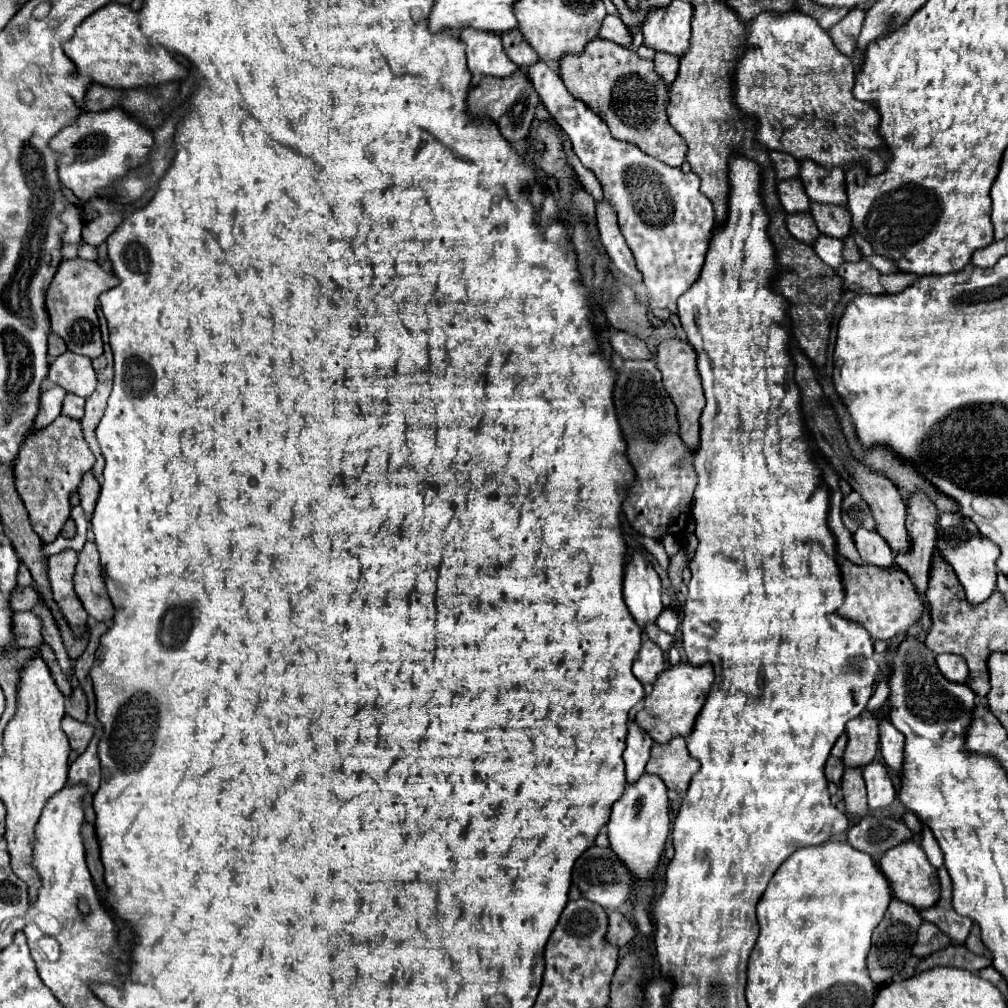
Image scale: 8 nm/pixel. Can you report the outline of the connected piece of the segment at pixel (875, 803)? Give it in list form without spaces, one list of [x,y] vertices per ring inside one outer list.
[[[870,762],[868,766],[864,766],[864,780],[868,786],[868,806],[870,808],[884,808],[892,804],[896,790],[882,762]]]

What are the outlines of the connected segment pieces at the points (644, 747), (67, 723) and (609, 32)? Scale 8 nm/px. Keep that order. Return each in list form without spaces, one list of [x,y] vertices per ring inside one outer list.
[[[634,718],[628,722],[628,736],[626,736],[626,750],[624,750],[624,762],[626,762],[626,778],[628,784],[636,782],[644,774],[644,766],[650,758],[650,748],[654,740],[644,732]]]
[[[64,716],[62,730],[70,738],[70,756],[68,756],[68,760],[74,762],[86,750],[88,742],[90,742],[90,738],[94,734],[94,728],[90,724],[86,724],[86,722],[78,722],[78,720],[70,718],[70,716]]]
[[[606,14],[604,22],[600,24],[598,36],[604,38],[604,40],[612,40],[612,42],[616,42],[616,44],[622,44],[622,46],[632,48],[632,36],[630,36],[626,24],[620,20],[620,16]]]

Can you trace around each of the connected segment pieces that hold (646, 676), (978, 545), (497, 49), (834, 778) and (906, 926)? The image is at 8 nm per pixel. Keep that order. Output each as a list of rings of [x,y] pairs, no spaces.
[[[644,638],[642,640],[642,648],[634,660],[634,676],[642,682],[642,684],[654,684],[656,676],[666,668],[666,660],[664,660],[664,652],[650,640]]]
[[[948,512],[938,518],[938,538],[936,538],[936,550],[946,560],[946,564],[952,568],[956,578],[960,580],[966,600],[972,606],[982,604],[990,598],[990,594],[996,590],[996,560],[1000,556],[1000,548],[992,544],[988,538],[982,538],[978,528],[972,524],[972,520],[964,518],[958,512]]]
[[[466,28],[460,32],[458,38],[466,44],[468,70],[474,78],[508,78],[518,70],[518,66],[508,60],[498,34]]]
[[[830,756],[828,758],[828,762],[826,762],[826,778],[830,780],[830,782],[840,782],[842,780],[842,774],[844,774],[844,762],[842,762],[842,758],[834,758],[834,756]]]
[[[900,900],[890,902],[882,924],[876,926],[872,934],[872,950],[868,954],[868,970],[870,970],[870,978],[874,980],[874,984],[878,986],[888,984],[890,978],[904,968],[904,962],[912,956],[912,946],[916,942],[916,932],[920,924],[922,924],[922,918],[916,908]]]

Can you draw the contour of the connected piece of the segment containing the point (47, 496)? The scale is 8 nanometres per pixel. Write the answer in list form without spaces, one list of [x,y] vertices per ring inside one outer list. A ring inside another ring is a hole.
[[[58,416],[48,428],[30,434],[18,454],[14,464],[16,490],[30,514],[32,528],[42,542],[54,542],[70,518],[70,492],[80,486],[80,478],[94,466],[94,456],[84,440],[78,420],[68,416]]]

